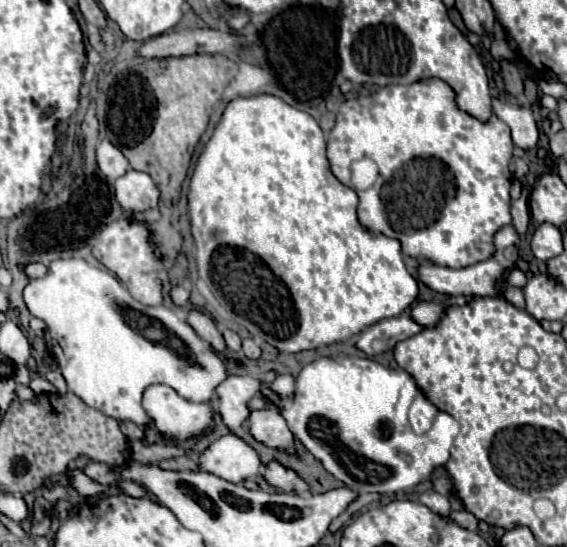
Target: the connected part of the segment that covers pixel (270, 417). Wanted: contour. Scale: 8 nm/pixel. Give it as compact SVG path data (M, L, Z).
M276 409L270 411L252 411L250 415L250 433L266 443L268 447L280 447L286 451L294 451L292 433L286 427L286 421Z

